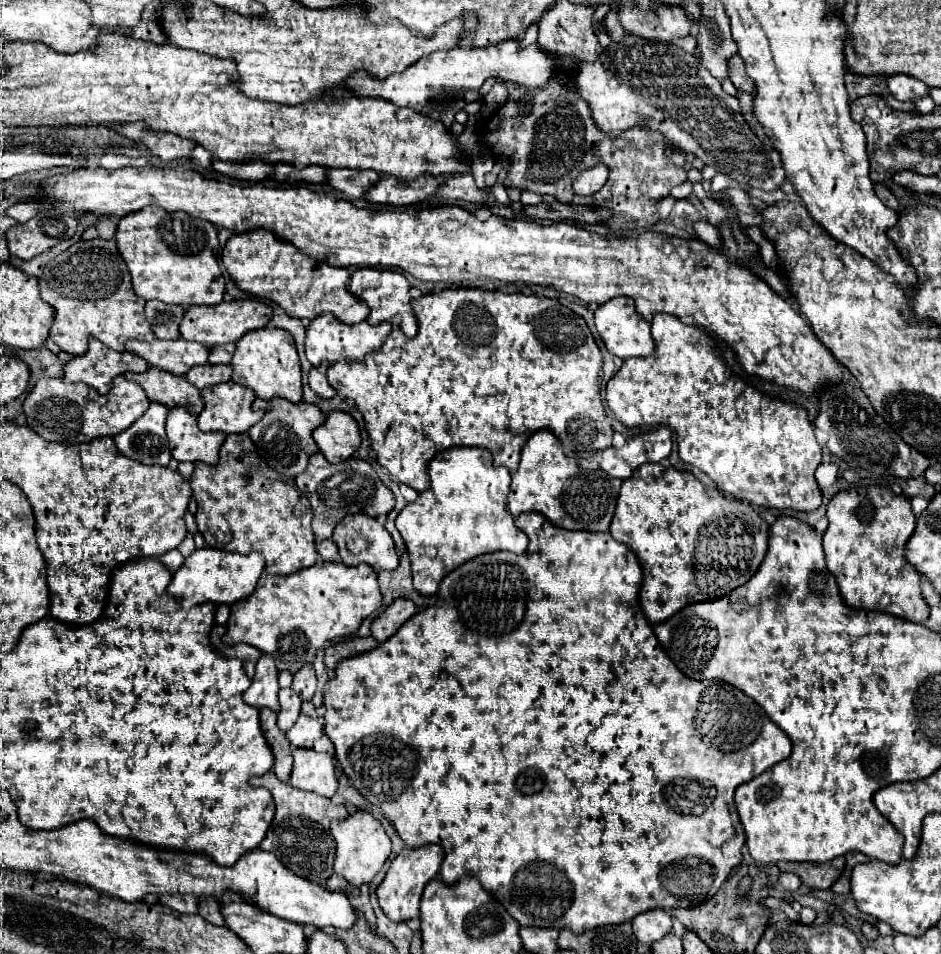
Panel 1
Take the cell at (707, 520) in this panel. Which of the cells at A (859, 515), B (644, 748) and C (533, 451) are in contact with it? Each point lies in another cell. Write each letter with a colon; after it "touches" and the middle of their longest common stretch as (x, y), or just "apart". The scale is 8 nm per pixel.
A: apart
B: touches (642, 573)
C: touches (615, 505)

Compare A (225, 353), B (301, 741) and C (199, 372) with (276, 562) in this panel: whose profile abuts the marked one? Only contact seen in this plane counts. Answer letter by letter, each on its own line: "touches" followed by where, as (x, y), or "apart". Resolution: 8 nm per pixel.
A: apart
B: apart
C: apart

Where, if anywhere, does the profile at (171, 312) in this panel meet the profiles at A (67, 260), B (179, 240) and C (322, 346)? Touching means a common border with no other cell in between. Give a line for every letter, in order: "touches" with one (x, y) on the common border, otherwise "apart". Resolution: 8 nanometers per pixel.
A: touches (147, 321)
B: touches (166, 303)
C: apart

